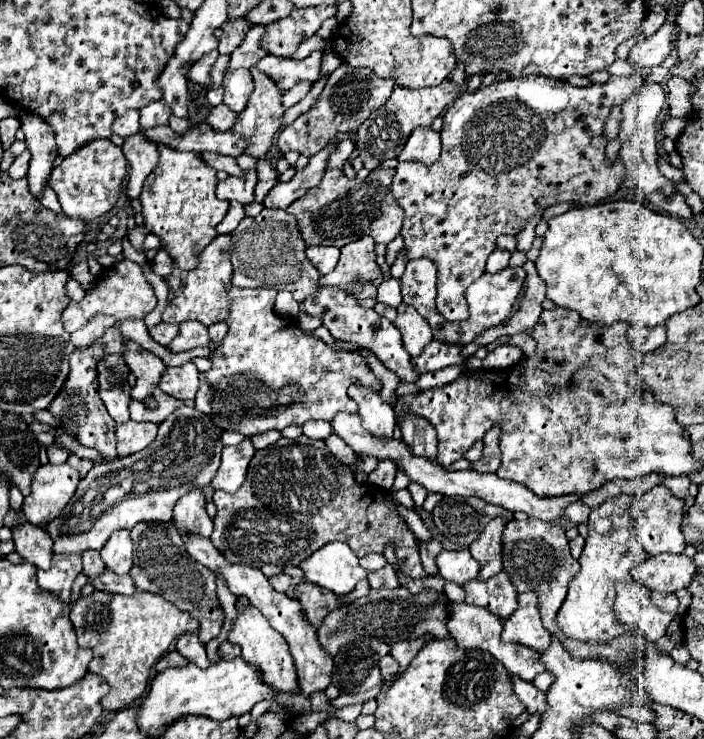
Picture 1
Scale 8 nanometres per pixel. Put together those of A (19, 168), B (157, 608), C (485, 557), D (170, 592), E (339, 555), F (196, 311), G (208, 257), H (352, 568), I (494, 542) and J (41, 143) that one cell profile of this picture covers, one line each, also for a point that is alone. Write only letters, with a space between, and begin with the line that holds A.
A
B
C I
D
E H
F G
J

